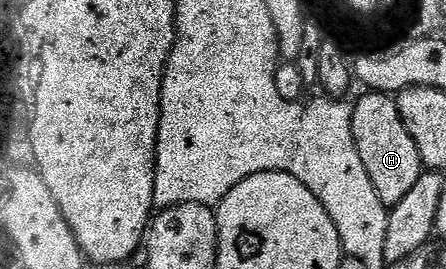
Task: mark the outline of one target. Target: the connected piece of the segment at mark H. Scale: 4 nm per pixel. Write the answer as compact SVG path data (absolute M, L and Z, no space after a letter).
M378 92L364 95L359 103L356 101L351 107L353 140L357 144L357 152L361 152L365 172L369 172L369 180L373 180L373 188L377 188L377 196L381 196L381 204L390 208L401 204L402 198L424 174L425 167L417 152L417 144L413 144L413 136L409 136L409 128L405 128L401 120L395 98Z

